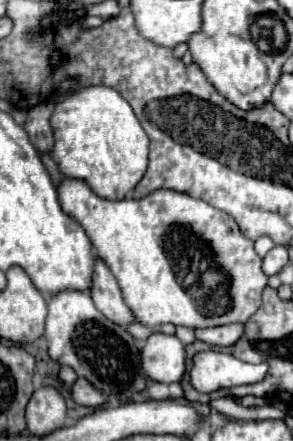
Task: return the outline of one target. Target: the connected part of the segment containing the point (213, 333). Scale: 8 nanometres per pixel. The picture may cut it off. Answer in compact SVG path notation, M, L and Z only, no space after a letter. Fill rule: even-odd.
M228 324L228 326L216 326L216 328L196 328L196 338L212 344L212 346L232 346L242 336L244 326L242 324Z

